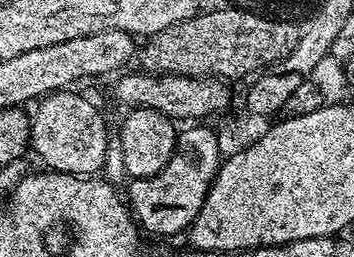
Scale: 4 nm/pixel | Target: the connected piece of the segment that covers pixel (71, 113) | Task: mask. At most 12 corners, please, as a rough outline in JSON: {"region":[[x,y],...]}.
{"region":[[74,91],[35,104],[30,147],[45,168],[92,177],[110,134]]}

